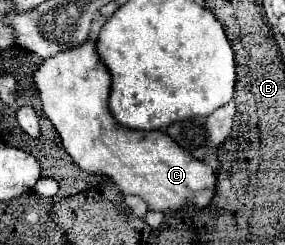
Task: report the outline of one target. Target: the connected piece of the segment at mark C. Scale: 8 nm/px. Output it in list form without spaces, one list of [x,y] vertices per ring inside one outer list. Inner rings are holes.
[[[88,40],[86,44],[60,52],[58,56],[42,62],[42,66],[34,74],[36,88],[40,92],[42,108],[48,108],[48,120],[58,130],[62,144],[66,152],[72,156],[72,160],[90,174],[100,174],[110,178],[124,196],[140,196],[146,200],[148,208],[154,212],[178,212],[188,206],[194,206],[196,210],[204,210],[210,206],[214,194],[216,194],[216,172],[202,160],[194,158],[188,150],[178,146],[166,132],[160,130],[130,130],[124,128],[114,120],[108,108],[108,94],[110,94],[110,74],[106,66],[98,60],[94,42]]]

